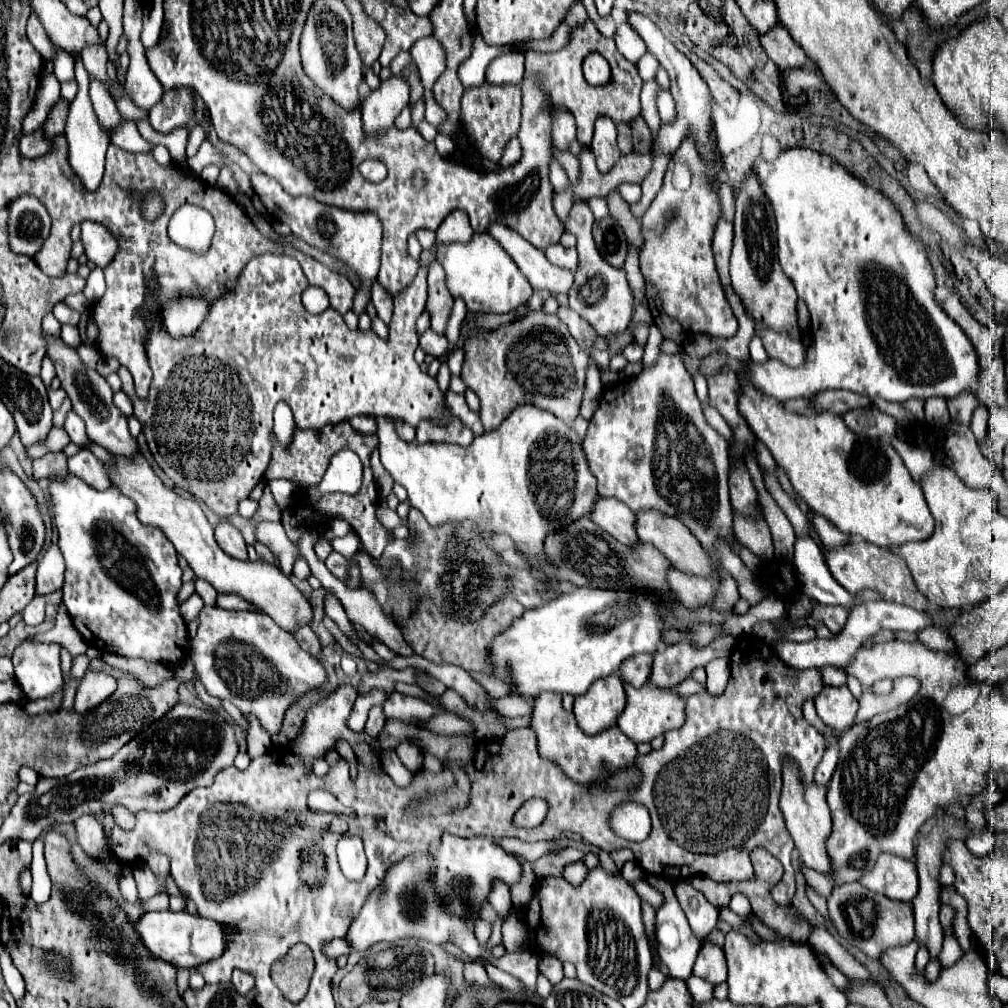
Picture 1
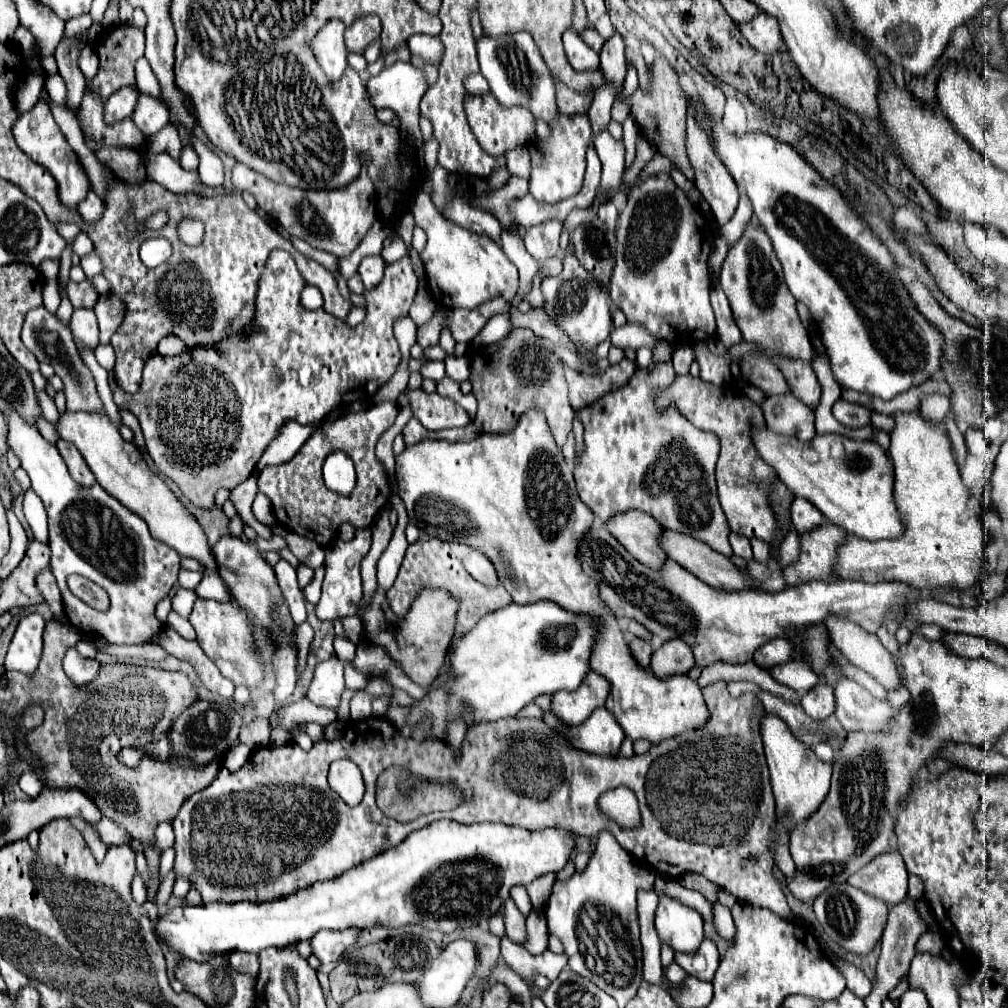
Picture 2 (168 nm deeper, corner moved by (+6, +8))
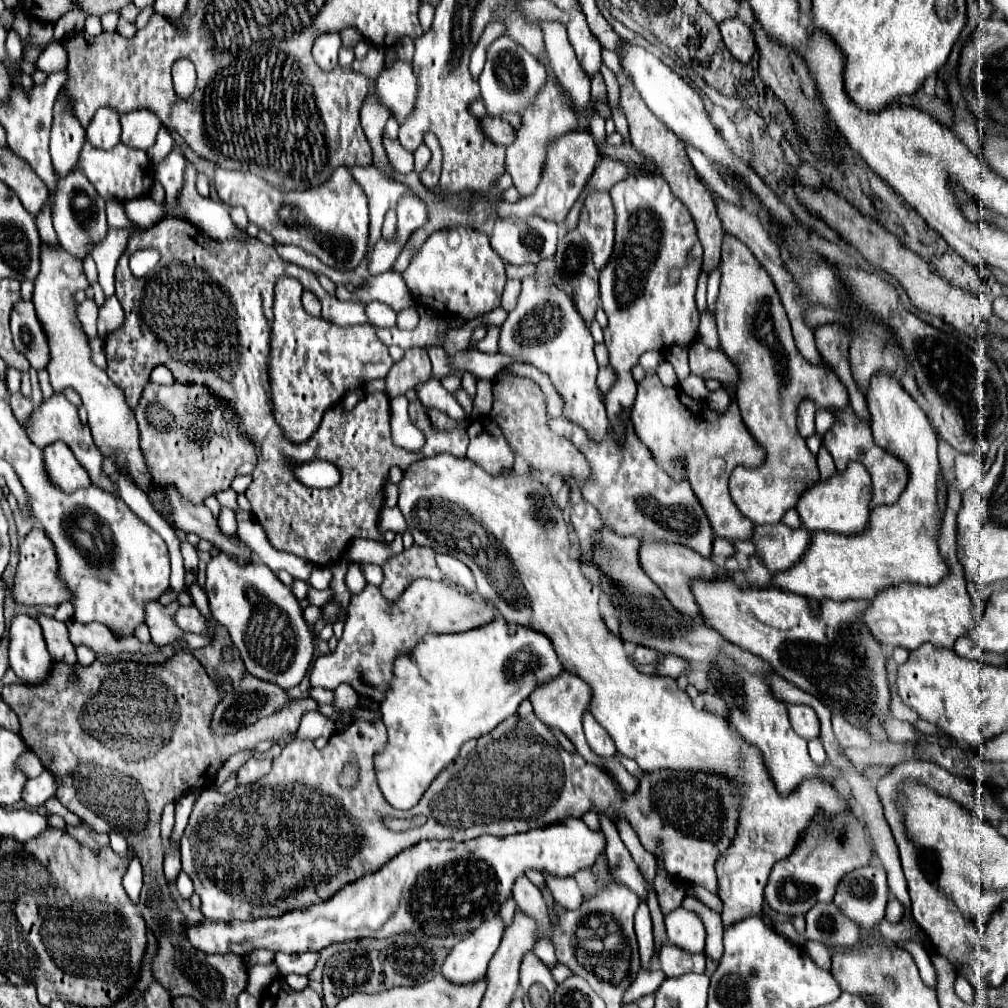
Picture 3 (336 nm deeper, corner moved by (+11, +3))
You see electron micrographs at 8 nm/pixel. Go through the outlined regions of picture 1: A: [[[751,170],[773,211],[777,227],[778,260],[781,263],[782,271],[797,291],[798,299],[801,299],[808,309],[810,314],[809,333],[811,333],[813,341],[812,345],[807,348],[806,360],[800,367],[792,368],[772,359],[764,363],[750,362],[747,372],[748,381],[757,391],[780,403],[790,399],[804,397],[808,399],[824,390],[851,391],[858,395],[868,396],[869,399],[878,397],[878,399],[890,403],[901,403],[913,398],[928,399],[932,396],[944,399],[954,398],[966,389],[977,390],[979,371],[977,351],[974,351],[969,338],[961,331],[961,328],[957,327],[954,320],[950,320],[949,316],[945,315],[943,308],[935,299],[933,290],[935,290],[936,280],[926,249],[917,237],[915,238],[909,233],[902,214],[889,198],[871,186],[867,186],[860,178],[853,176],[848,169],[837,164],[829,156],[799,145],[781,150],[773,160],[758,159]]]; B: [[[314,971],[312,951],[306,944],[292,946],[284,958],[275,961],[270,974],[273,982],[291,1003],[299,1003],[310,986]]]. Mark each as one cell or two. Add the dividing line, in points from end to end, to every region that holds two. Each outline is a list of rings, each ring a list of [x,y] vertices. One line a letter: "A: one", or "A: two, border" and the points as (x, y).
A: one
B: one

